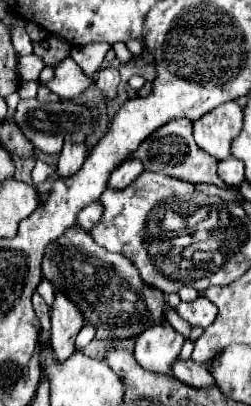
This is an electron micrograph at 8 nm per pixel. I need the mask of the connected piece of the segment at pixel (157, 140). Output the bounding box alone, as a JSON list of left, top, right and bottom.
[131,119,227,187]

